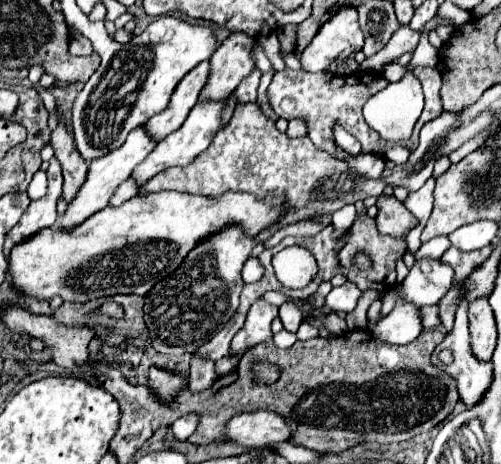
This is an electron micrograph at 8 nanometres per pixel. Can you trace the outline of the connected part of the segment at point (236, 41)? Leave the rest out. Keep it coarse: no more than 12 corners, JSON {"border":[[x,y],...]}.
{"border":[[235,32],[209,60],[199,102],[225,100],[255,68],[255,38]]}

